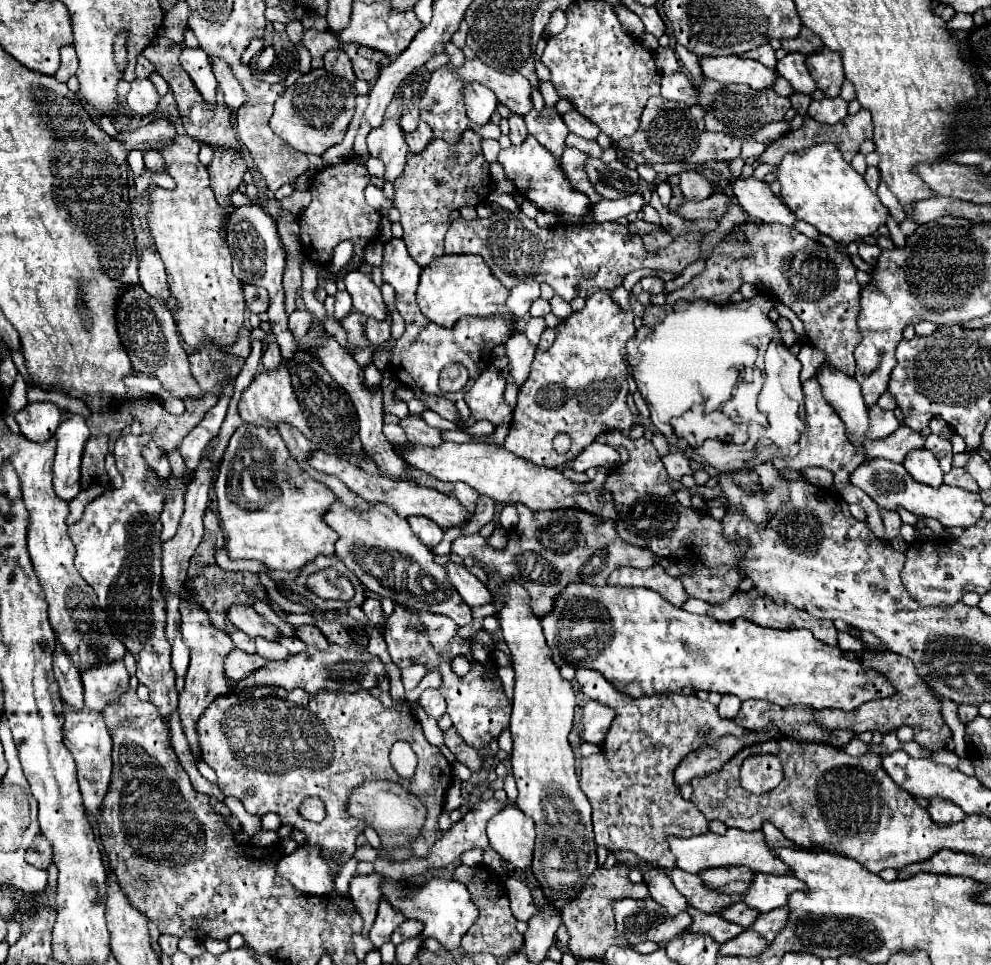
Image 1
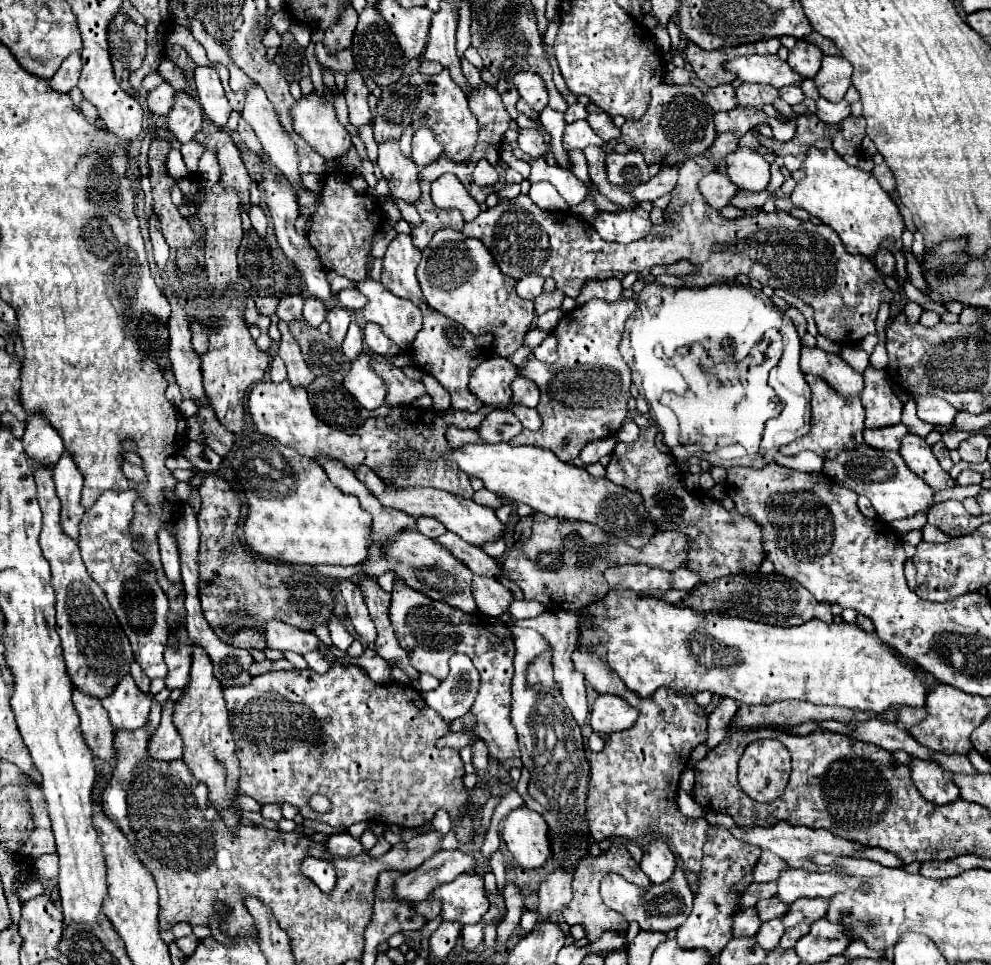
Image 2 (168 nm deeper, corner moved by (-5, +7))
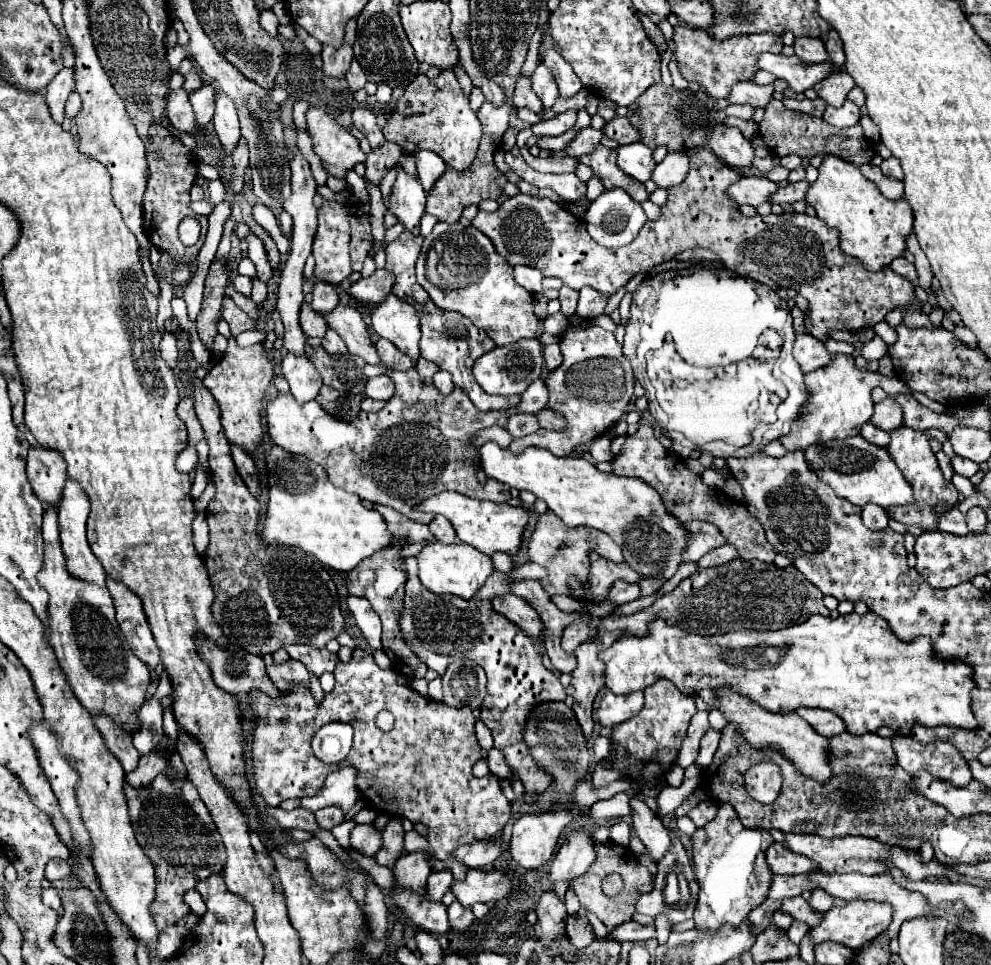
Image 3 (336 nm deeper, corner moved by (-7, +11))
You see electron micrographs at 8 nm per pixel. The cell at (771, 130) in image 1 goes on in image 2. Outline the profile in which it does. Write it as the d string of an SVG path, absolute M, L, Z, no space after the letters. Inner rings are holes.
M738 106L730 112L714 114L714 124L718 134L736 132L738 136L744 136L748 130L762 123L767 123L767 115L762 110L752 110L752 106Z

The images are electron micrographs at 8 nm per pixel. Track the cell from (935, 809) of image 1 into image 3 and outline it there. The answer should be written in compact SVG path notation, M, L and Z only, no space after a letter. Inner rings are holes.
M896 734L892 740L896 758L900 766L916 776L918 772L928 772L938 780L950 782L952 786L966 786L972 780L966 760L954 750L954 746L946 742L936 742L930 746L922 746L914 742L910 736Z

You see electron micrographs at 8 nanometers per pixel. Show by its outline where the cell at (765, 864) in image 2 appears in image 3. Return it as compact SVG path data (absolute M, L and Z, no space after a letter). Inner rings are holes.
M774 842L768 850L766 850L766 858L770 864L772 874L782 874L782 876L796 876L796 874L806 874L816 870L818 866L814 866L814 862L810 862L806 856L794 854L790 850L786 850L782 844Z

